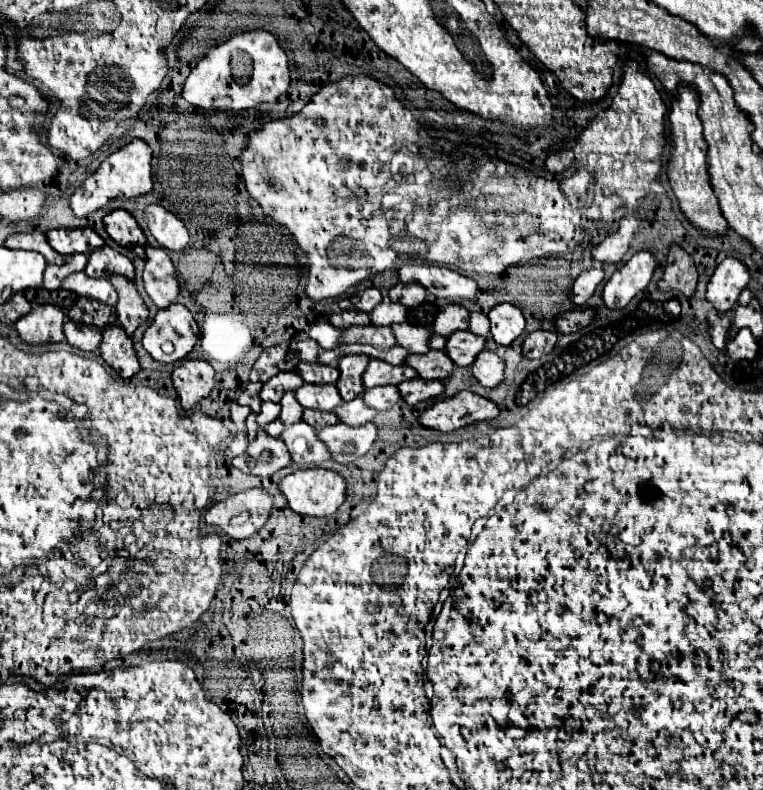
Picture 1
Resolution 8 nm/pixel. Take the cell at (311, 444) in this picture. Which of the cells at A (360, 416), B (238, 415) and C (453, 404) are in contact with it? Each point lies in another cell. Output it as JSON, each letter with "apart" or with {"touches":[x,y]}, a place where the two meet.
{"A":"apart","B":"apart","C":"apart"}

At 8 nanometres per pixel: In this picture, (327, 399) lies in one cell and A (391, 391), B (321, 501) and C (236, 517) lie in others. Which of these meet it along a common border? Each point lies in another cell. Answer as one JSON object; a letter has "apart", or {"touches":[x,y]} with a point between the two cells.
{"A":"apart","B":"apart","C":"apart"}

